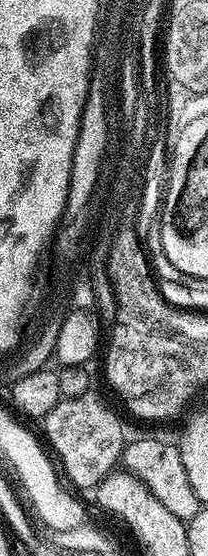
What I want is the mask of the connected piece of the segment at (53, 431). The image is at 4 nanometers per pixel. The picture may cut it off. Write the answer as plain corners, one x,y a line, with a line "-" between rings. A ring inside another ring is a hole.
95,392
76,398
60,398
53,412
42,418
41,426
41,434
50,453
57,459
65,478
67,473
66,481
76,491
94,491
120,465
125,445
123,422
118,412
109,403
102,402

